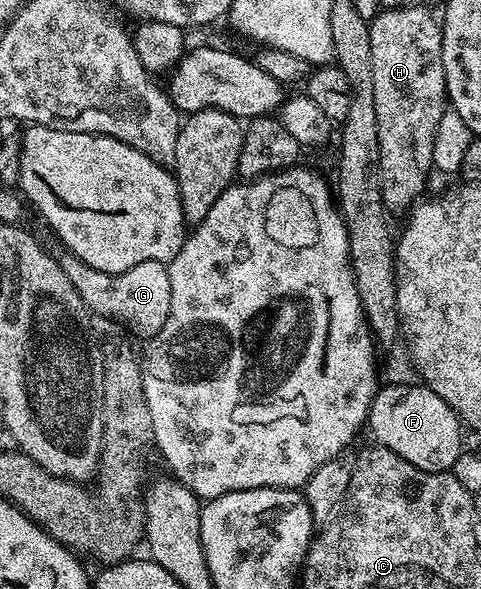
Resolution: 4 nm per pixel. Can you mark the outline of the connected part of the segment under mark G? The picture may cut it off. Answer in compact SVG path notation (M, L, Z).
M68 250L58 251L56 257L61 271L75 286L90 313L124 324L129 331L143 340L152 339L162 329L171 304L170 274L165 264L141 262L123 274L111 275L87 266Z

